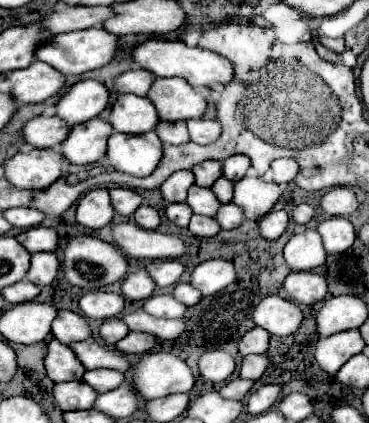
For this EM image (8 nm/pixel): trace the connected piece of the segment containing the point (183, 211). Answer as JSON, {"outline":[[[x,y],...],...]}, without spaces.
{"outline":[[[168,204],[166,206],[166,216],[170,222],[174,222],[176,226],[188,226],[190,218],[192,218],[192,210],[188,208],[188,204]]]}

